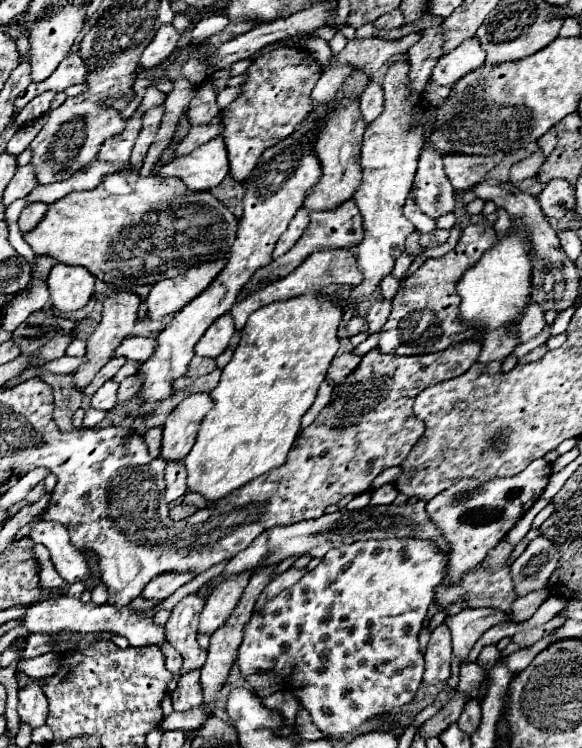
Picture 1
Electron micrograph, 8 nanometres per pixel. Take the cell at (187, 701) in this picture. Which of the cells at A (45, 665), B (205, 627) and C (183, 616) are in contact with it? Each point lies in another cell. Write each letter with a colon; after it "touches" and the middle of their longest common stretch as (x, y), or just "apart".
A: apart
B: apart
C: touches (191, 669)

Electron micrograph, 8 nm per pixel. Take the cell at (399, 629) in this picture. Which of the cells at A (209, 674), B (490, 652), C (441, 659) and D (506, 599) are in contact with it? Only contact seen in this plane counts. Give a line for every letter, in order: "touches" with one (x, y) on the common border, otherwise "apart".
A: touches (243, 632)
B: apart
C: touches (424, 668)
D: touches (436, 588)

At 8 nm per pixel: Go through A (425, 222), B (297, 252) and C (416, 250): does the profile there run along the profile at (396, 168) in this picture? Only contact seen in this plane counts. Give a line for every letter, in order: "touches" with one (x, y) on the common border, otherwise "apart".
A: touches (404, 215)
B: touches (360, 218)
C: touches (405, 239)

